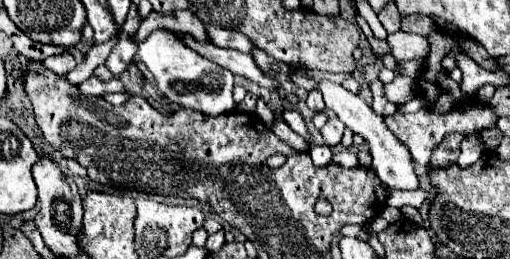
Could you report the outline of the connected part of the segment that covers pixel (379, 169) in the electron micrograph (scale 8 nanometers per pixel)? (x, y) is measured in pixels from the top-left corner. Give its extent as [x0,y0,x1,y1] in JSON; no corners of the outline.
[288,64,418,190]

